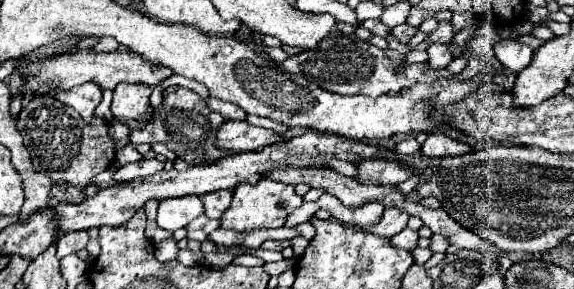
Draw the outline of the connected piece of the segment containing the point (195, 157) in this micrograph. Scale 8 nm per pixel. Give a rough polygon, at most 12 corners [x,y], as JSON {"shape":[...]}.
{"shape":[[170,87],[136,143],[164,143],[188,165],[218,161],[224,117]]}

